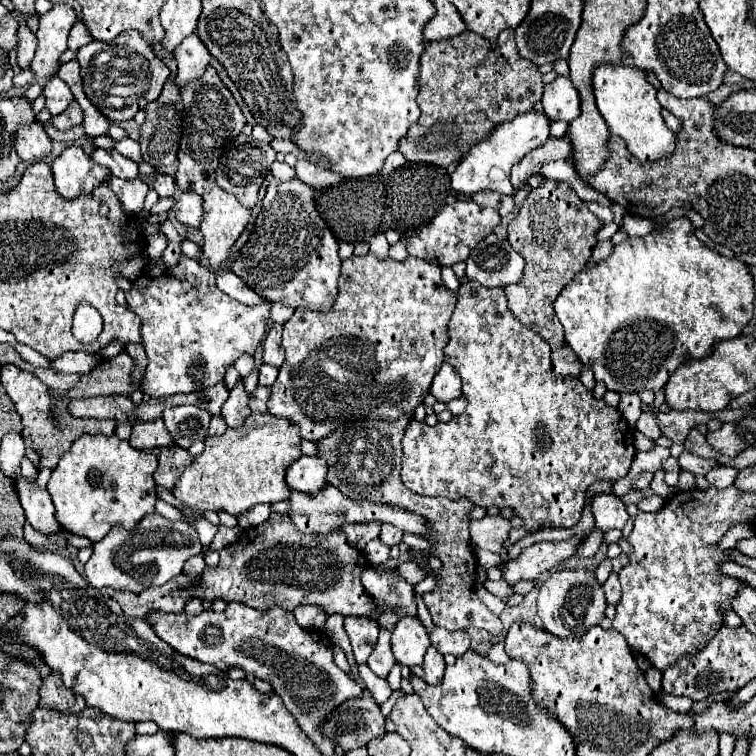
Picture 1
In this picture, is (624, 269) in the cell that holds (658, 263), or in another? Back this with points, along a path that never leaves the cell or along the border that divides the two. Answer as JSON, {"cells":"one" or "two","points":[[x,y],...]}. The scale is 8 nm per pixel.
{"cells":"one","points":[[641,267]]}

